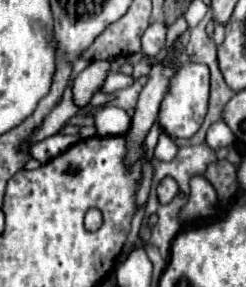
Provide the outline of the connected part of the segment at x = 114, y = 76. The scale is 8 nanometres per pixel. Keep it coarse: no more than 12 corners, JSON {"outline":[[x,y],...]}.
{"outline":[[110,73],[102,91],[112,93],[130,87],[134,79],[122,73]]}

